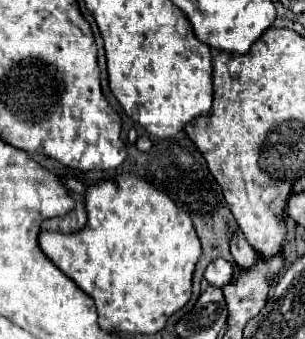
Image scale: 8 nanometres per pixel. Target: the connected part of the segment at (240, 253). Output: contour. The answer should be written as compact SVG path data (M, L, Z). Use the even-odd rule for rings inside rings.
M236 229L236 235L230 239L230 251L232 251L234 261L242 269L254 265L254 261L258 257L258 253L252 249L252 245L246 241L246 237L244 237L244 233L240 229Z

